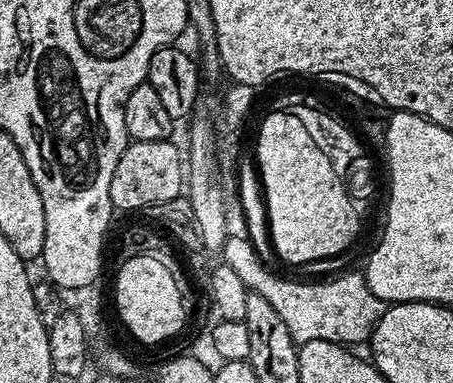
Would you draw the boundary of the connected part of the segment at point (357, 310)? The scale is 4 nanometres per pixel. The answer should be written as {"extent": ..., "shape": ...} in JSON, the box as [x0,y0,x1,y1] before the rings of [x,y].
{"extent":[221,243,384,345],"shape":[[[224,243],[221,255],[226,263],[239,263],[239,271],[255,283],[255,293],[273,305],[296,345],[309,341],[352,345],[362,339],[363,342],[370,340],[371,330],[384,313],[384,300],[375,296],[378,294],[362,274],[339,275],[324,283],[290,283],[279,275],[272,275],[267,267],[259,271],[260,267],[255,267],[251,259],[243,259],[243,255],[247,255],[247,247],[243,247],[243,243]]]}

